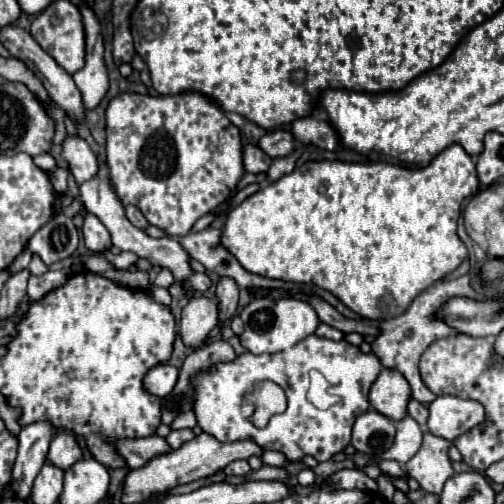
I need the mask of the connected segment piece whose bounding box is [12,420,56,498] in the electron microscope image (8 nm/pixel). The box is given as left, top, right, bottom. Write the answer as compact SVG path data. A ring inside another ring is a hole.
M48 420L32 422L28 426L22 426L18 434L18 458L14 464L12 474L12 488L16 490L18 498L28 498L32 492L34 478L38 476L40 468L44 466L50 440L54 436L56 428Z

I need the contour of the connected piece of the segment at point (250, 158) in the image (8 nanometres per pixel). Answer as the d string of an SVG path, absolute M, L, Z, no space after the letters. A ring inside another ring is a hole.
M246 146L244 148L244 168L246 168L246 172L252 172L252 174L268 172L270 164L272 164L272 158L268 154L264 154L258 146Z

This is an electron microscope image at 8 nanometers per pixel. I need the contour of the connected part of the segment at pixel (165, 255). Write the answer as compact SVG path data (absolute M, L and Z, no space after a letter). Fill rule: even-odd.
M100 164L100 174L94 178L94 180L88 180L80 186L80 196L82 196L82 202L86 206L88 212L92 212L96 218L100 218L100 222L106 226L106 230L110 232L112 236L112 244L118 246L120 250L130 250L134 254L138 254L140 258L146 258L150 260L152 264L158 264L162 268L170 268L174 278L176 280L184 280L192 274L192 268L188 264L188 254L184 252L184 248L178 244L176 238L150 238L146 232L138 230L136 226L130 224L130 220L126 218L124 214L124 206L122 202L118 200L116 192L112 190L110 186L110 178L108 178L108 166L106 164Z

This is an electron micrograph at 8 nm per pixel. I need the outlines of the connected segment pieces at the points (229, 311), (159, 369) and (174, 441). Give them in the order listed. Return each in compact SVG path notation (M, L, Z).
M220 276L218 286L216 286L216 298L218 298L218 308L220 308L220 322L228 322L236 314L238 294L240 294L240 288L238 288L236 280Z
M154 366L146 376L144 376L144 390L148 390L148 394L164 398L172 392L172 388L176 386L178 380L178 368L174 366Z
M184 428L184 430L172 430L168 436L166 436L166 442L168 442L168 446L170 448L180 448L184 442L188 442L188 440L192 440L194 438L194 432L192 430L188 430L188 428Z

